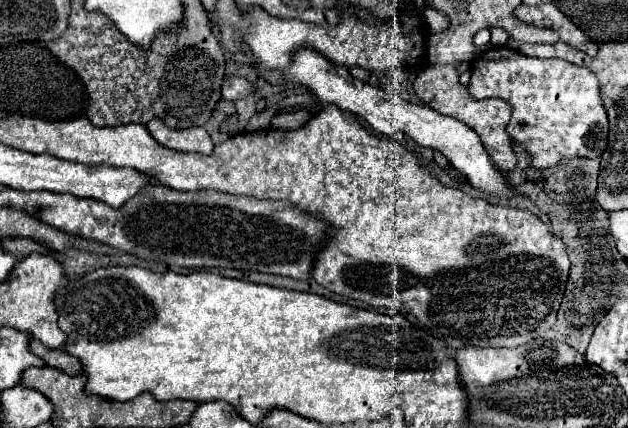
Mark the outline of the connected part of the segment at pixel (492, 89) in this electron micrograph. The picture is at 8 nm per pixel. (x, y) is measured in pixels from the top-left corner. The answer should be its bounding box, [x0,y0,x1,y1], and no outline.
[471,46,609,168]

